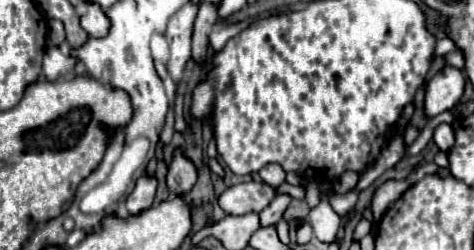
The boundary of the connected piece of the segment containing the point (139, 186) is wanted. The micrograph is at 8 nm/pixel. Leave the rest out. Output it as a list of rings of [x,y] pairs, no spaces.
[[[143,175],[137,179],[135,189],[131,195],[125,199],[125,207],[131,215],[147,209],[155,201],[155,189],[157,189],[157,179],[153,175]]]

